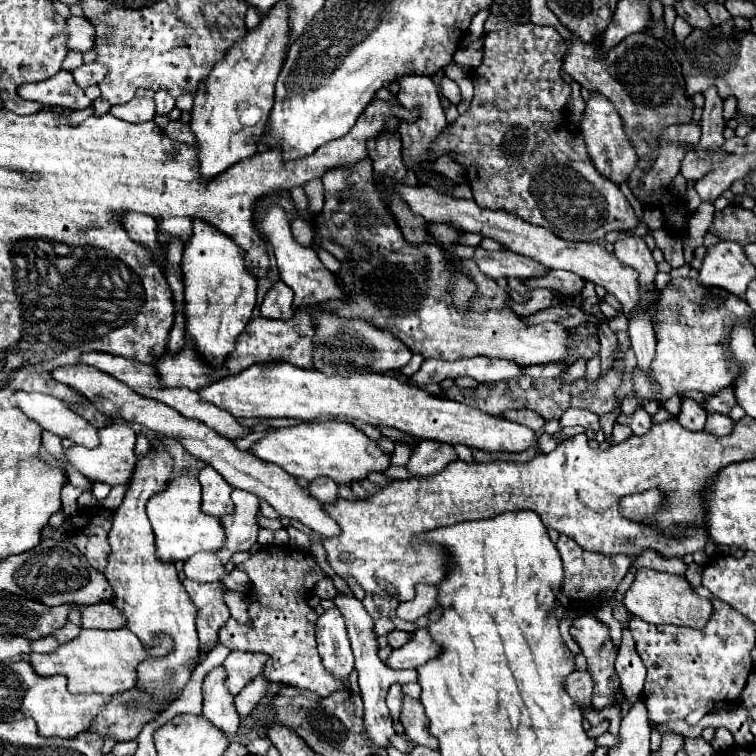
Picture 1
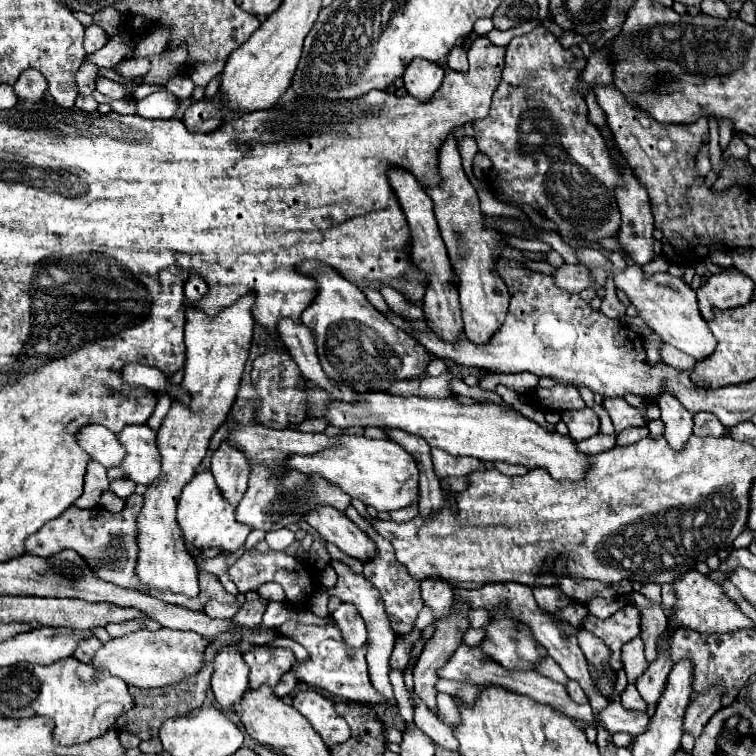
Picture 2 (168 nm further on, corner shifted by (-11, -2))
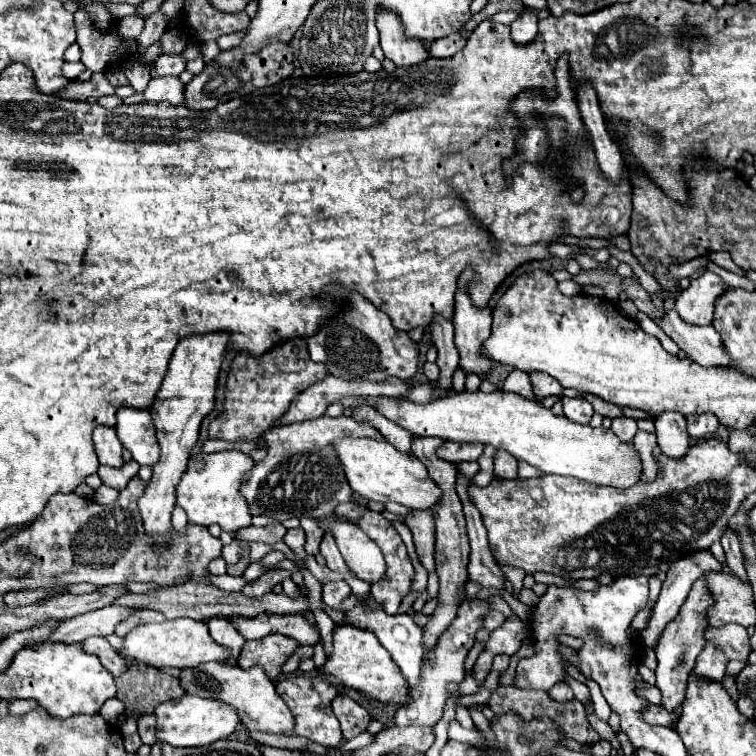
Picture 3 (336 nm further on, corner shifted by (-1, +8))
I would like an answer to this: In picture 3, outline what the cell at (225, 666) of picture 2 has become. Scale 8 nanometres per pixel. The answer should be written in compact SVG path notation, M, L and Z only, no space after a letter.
M223 616L211 618L211 620L207 622L207 626L209 626L209 632L211 632L213 640L215 640L217 644L221 644L221 646L225 646L225 648L231 650L229 662L235 664L235 660L237 660L237 656L239 656L239 652L241 652L241 648L243 648L243 644L245 644L245 638L241 638L239 630L233 628L231 622L225 620Z

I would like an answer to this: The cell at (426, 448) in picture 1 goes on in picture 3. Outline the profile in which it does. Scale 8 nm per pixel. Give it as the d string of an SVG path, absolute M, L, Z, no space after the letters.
M445 442L439 450L437 450L437 456L453 462L453 464L459 464L459 462L465 462L465 460L477 460L483 452L483 446L477 446L477 444L469 444L469 442Z

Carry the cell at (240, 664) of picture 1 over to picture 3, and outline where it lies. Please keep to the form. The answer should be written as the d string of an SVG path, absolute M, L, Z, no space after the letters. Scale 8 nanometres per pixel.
M269 634L261 640L247 640L237 664L241 668L261 666L265 674L271 680L275 680L281 674L281 668L287 662L287 658L297 650L297 646L297 640L283 634Z

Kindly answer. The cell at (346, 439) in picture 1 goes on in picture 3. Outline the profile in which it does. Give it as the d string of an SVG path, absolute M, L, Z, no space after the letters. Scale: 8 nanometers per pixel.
M357 438L357 440L341 440L335 444L337 456L341 458L341 464L345 466L345 474L349 478L351 488L375 502L399 502L403 506L409 506L413 510L429 510L441 500L441 488L429 478L427 468L413 458L411 454L399 452L389 442L369 440L369 438Z

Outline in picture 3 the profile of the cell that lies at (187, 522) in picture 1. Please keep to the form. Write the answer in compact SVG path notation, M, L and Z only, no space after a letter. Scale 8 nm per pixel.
M213 452L191 456L189 466L177 484L177 504L187 512L189 522L199 526L211 526L219 522L221 530L237 532L251 524L251 512L247 500L241 496L241 482L253 468L255 460L243 452Z

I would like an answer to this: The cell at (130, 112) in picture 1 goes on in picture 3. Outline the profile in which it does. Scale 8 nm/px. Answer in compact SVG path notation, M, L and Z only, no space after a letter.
M165 76L165 78L151 78L147 90L143 92L145 100L149 102L169 102L169 104L181 104L185 100L185 86L177 76Z

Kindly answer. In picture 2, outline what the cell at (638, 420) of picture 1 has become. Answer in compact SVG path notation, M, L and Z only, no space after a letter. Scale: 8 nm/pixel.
M605 398L603 400L605 410L609 412L613 426L615 426L615 434L623 432L629 426L647 426L647 420L643 418L639 408L629 406L623 398Z

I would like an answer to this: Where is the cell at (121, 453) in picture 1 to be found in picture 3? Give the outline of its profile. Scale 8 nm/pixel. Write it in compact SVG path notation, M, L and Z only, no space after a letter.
M121 408L117 410L117 436L121 444L133 454L141 466L153 466L159 460L159 444L155 436L155 424L149 410Z

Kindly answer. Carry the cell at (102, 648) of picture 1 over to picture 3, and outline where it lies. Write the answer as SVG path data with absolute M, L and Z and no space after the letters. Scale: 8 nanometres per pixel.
M177 618L165 620L163 624L141 624L133 628L125 638L125 654L133 656L137 662L155 666L155 668L185 668L185 666L199 666L201 662L225 660L229 658L229 650L213 642L207 624L197 622L191 618Z

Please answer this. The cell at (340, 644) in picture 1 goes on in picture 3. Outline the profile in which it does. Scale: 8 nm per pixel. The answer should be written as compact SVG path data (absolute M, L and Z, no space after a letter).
M327 582L323 584L323 602L331 608L339 608L341 602L351 594L351 588L347 582Z

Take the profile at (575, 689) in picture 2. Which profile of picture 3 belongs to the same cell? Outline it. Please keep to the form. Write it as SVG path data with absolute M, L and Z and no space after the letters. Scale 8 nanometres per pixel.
M559 682L557 686L553 686L549 690L549 696L555 700L555 702L567 702L567 700L573 700L573 692L569 688L567 682Z

